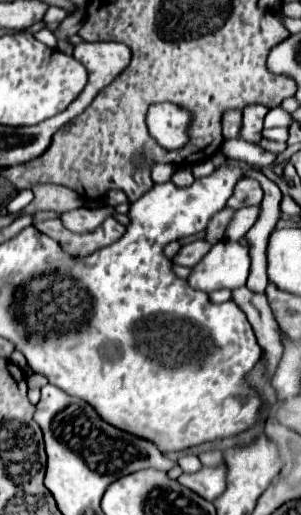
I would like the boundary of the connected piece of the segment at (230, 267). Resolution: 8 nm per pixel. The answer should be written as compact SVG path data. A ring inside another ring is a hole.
M220 239L190 271L188 285L206 293L218 289L234 291L246 285L248 271L250 271L248 249L236 241Z

